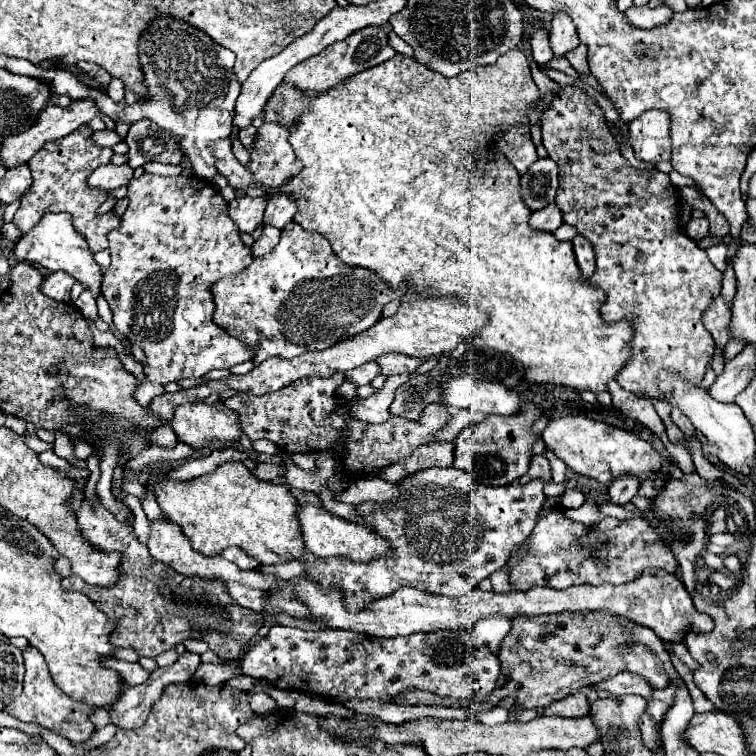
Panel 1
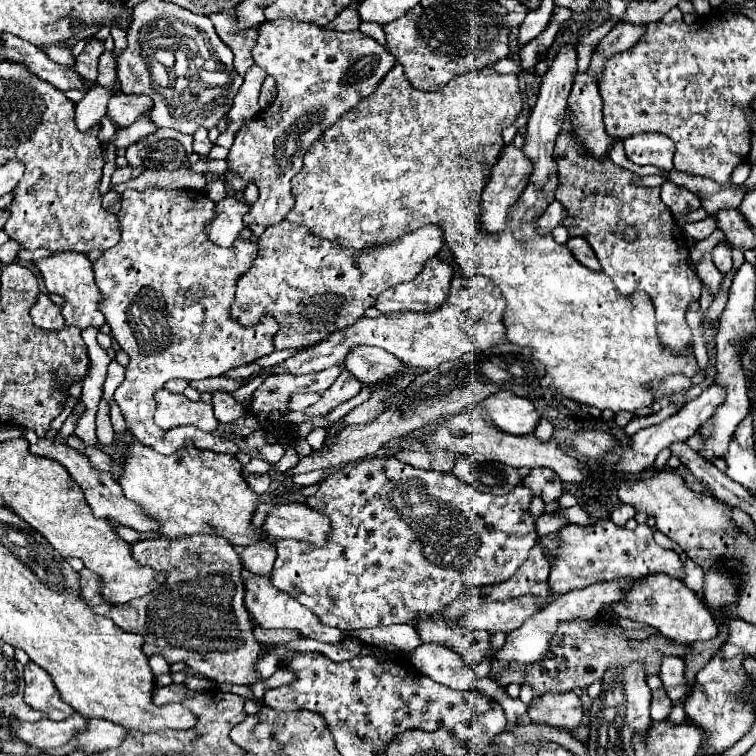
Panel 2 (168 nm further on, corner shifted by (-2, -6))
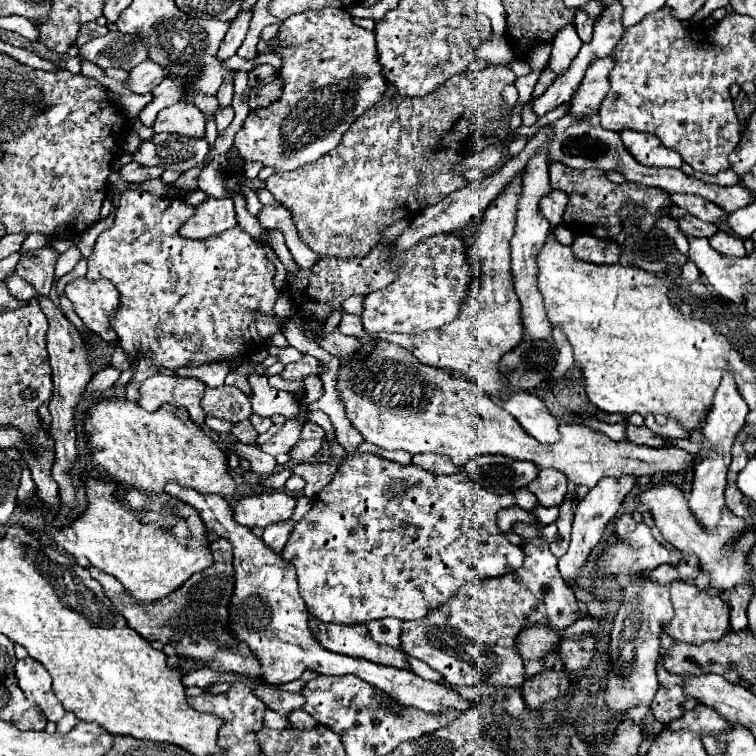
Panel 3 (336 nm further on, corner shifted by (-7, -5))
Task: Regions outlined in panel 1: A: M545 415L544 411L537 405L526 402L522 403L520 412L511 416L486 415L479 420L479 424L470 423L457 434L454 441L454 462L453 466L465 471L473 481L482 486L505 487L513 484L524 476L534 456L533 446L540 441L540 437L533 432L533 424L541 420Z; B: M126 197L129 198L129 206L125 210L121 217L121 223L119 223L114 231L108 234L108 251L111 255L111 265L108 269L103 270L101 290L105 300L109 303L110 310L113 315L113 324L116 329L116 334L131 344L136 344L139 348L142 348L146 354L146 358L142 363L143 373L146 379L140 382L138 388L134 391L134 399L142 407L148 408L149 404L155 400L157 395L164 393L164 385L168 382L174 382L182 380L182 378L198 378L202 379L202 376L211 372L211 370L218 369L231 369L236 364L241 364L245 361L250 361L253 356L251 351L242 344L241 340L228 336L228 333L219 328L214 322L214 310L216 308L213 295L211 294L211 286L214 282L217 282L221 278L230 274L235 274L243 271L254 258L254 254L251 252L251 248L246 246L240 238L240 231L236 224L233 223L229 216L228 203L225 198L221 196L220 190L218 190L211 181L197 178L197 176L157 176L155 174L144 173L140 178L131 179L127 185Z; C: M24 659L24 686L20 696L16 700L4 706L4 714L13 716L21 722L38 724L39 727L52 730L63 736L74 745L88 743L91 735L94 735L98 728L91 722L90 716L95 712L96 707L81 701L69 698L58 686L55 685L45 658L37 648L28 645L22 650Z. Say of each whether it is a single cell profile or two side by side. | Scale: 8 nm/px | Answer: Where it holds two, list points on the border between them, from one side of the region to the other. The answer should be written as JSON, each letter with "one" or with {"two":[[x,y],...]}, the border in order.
{"A":"one","B":"one","C":"one"}

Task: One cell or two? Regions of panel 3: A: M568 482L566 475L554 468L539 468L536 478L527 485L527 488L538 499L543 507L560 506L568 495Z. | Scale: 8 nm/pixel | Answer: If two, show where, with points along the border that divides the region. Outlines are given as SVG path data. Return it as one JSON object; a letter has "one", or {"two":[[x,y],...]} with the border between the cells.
{"A":"one"}

